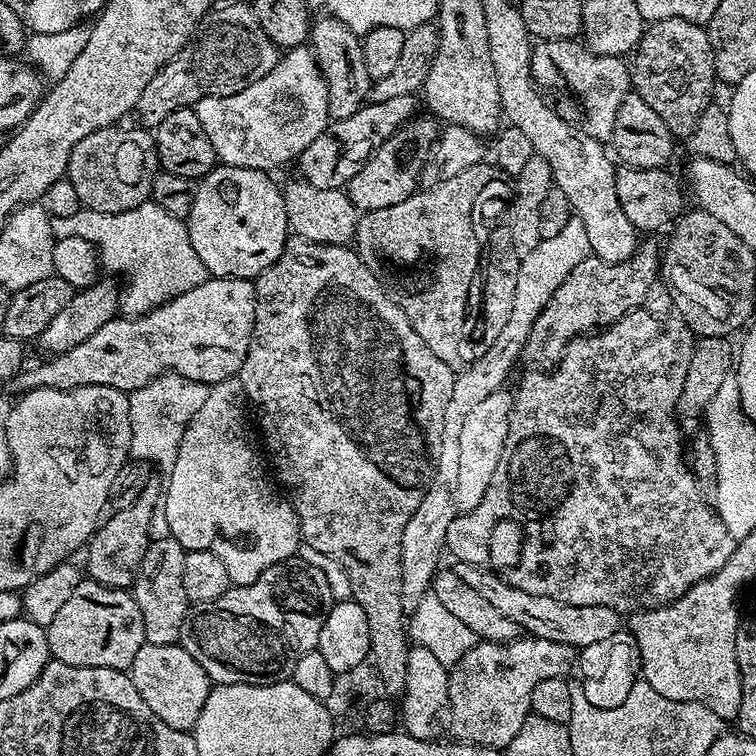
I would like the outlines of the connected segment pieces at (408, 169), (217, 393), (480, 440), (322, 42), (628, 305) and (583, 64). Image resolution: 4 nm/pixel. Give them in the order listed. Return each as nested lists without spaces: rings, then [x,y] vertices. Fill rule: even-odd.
[[[428,114],[417,115],[403,124],[378,151],[361,164],[354,178],[350,178],[346,191],[352,205],[361,213],[377,212],[410,198],[421,187],[420,175],[424,173],[424,165],[429,163],[433,155],[440,130],[441,125]]]
[[[239,378],[211,385],[202,410],[194,414],[186,426],[186,434],[182,434],[178,458],[167,477],[162,497],[172,537],[187,551],[206,550],[218,554],[233,585],[254,582],[258,574],[270,570],[270,566],[293,559],[302,543],[300,523],[292,508],[292,501],[276,493],[277,485],[270,475],[269,465],[248,433],[248,416],[250,420],[244,387]]]
[[[501,390],[490,394],[470,414],[466,414],[466,422],[462,422],[462,434],[458,434],[458,482],[456,483],[456,506],[461,513],[470,511],[478,502],[482,502],[482,494],[486,494],[486,486],[494,478],[494,470],[498,470],[498,458],[502,458],[502,450],[508,433],[508,417],[512,414],[514,396],[511,391]]]
[[[327,14],[311,25],[310,47],[316,53],[316,64],[324,73],[328,87],[328,115],[332,120],[350,118],[369,99],[374,81],[366,74],[366,58],[362,58],[362,40],[342,22]]]
[[[641,239],[636,245],[635,254],[629,260],[617,264],[591,254],[578,262],[578,266],[566,274],[566,282],[554,290],[542,314],[538,314],[524,347],[523,359],[532,363],[529,365],[551,369],[564,357],[570,341],[593,330],[603,330],[615,320],[621,320],[626,313],[637,311],[643,305],[640,303],[647,298],[648,291],[655,286],[656,280],[658,284],[662,272],[662,248],[652,240],[655,239]]]
[[[579,39],[541,40],[532,50],[532,77],[537,85],[544,86],[548,72],[557,72],[568,83],[569,90],[580,99],[580,108],[584,111],[583,131],[595,140],[611,141],[618,106],[622,106],[624,97],[630,92],[629,65],[618,56],[600,56],[589,52]]]

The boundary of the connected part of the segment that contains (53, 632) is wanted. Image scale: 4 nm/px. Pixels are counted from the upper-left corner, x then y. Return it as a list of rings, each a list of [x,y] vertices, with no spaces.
[[[91,578],[81,579],[78,590],[74,590],[74,594],[70,594],[70,599],[58,609],[54,622],[48,624],[46,631],[51,659],[66,662],[70,666],[128,670],[134,662],[134,654],[138,654],[138,650],[142,650],[146,642],[142,626],[142,610],[138,610],[138,602],[133,598],[131,591],[108,588]]]

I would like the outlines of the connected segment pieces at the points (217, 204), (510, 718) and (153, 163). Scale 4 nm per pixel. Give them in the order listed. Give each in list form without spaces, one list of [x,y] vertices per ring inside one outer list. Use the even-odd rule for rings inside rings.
[[[220,164],[196,185],[193,209],[186,223],[193,253],[202,258],[205,273],[217,276],[237,276],[243,280],[261,276],[282,254],[290,239],[286,218],[286,202],[281,185],[271,180],[263,168],[239,168]]]
[[[531,635],[517,638],[508,643],[478,642],[458,663],[451,665],[448,674],[448,711],[450,724],[457,732],[461,741],[470,744],[480,744],[484,748],[507,749],[510,738],[522,730],[522,722],[530,715],[530,694],[534,694],[534,686],[543,682],[545,678],[567,677],[568,671],[573,671],[578,660],[577,649],[562,642],[546,641]]]
[[[113,126],[86,134],[82,142],[73,146],[68,159],[66,178],[74,186],[81,205],[95,214],[118,214],[134,210],[152,195],[152,187],[160,168],[156,157],[156,138],[143,127]]]

